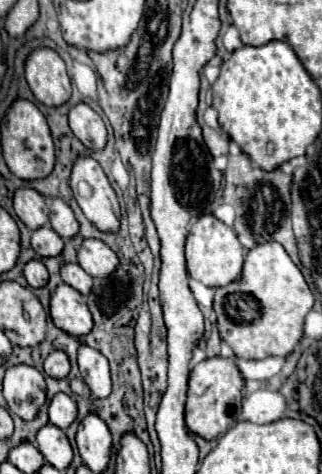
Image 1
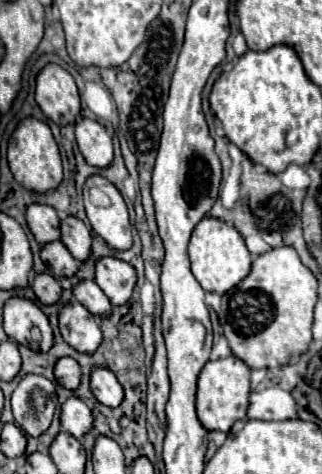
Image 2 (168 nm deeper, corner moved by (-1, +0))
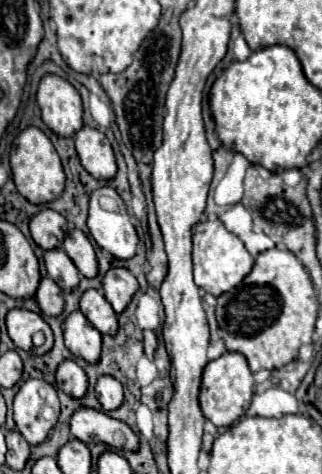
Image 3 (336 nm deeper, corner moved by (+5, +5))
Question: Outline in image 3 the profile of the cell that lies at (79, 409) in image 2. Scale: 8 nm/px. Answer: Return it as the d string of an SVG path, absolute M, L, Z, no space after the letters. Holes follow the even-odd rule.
M80 408L72 416L70 430L72 436L76 436L88 446L108 444L116 450L130 450L130 452L136 452L140 446L140 440L130 430L130 426L92 408Z

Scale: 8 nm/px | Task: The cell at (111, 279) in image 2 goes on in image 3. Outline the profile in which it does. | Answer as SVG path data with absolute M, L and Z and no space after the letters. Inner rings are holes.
M114 268L108 270L104 280L102 280L102 290L106 300L112 304L114 312L120 314L132 300L132 296L140 290L138 280L134 278L134 274L130 274L126 268Z

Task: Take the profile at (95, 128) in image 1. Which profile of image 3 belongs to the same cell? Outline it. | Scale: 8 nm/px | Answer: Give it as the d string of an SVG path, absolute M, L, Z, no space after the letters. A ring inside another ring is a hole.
M84 126L76 136L76 150L80 156L82 166L96 178L96 180L112 180L116 176L116 158L108 138L90 126Z

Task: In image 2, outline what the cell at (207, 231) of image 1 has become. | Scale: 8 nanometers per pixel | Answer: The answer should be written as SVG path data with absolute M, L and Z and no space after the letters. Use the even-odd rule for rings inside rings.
M204 217L196 225L188 245L188 255L192 263L192 273L204 291L214 291L218 295L224 295L228 289L236 287L250 273L252 259L250 251L244 245L242 235L232 225L226 225L224 221L214 217Z

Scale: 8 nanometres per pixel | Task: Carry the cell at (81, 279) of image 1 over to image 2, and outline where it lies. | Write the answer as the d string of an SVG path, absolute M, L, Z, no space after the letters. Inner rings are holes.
M82 279L74 285L74 297L80 301L92 315L108 315L112 309L110 299L92 279Z

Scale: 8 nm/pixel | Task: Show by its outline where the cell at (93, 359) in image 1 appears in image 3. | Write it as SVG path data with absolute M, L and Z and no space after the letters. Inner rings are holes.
M102 376L98 380L96 396L106 412L120 408L120 404L124 402L124 390L122 390L120 382L116 382L116 378L112 378L112 376Z

